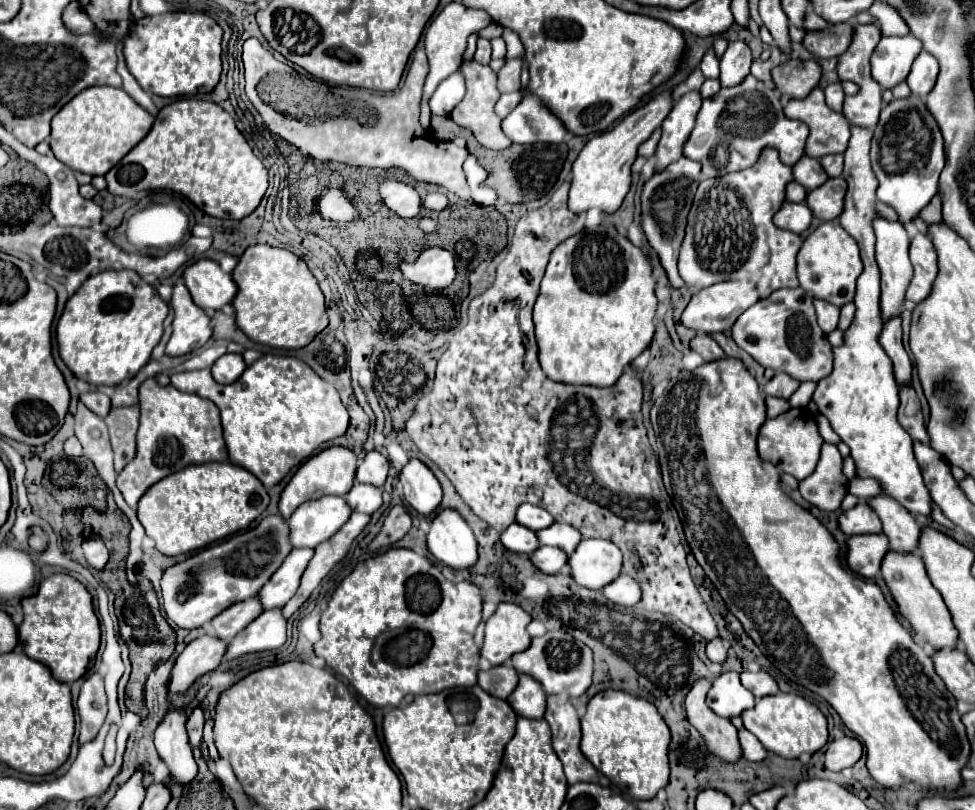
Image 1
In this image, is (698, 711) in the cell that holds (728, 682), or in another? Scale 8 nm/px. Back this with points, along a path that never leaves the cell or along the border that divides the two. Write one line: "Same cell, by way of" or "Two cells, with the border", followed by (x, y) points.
Two cells, with the border (712, 680), (712, 687), (707, 695), (707, 705), (712, 712), (715, 712), (722, 718), (731, 720)

